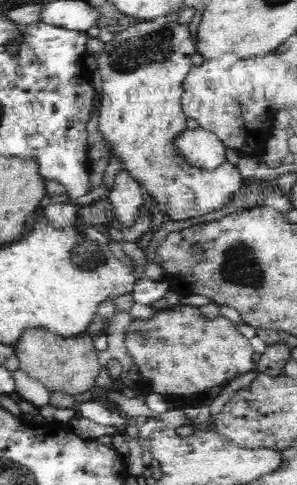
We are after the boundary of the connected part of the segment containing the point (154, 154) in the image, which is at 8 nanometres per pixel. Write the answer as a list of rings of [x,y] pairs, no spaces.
[[[161,17],[139,21],[139,24],[128,21],[125,30],[116,33],[111,41],[105,43],[103,52],[97,58],[103,86],[98,130],[103,140],[109,144],[110,156],[121,159],[123,169],[159,204],[167,221],[189,220],[216,212],[243,186],[243,178],[237,165],[225,162],[215,171],[193,167],[176,154],[176,146],[172,144],[187,129],[187,116],[183,112],[181,98],[183,82],[194,67],[191,60],[195,54],[194,44],[193,32],[189,32],[187,26],[179,26],[177,21],[163,24]]]

